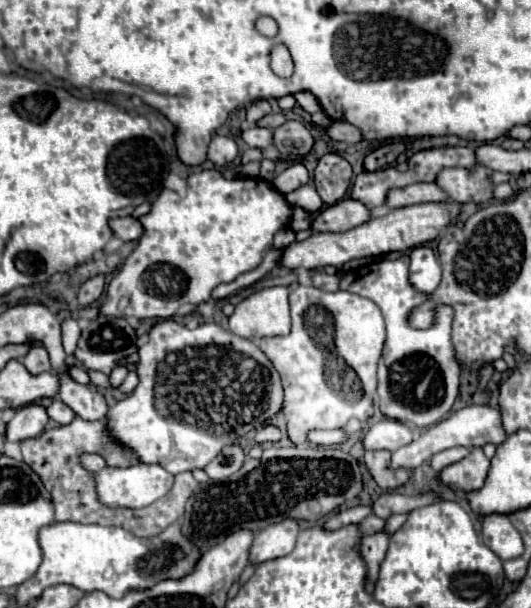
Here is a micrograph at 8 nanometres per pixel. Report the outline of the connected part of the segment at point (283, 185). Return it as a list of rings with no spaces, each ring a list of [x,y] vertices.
[[[293,164],[293,166],[289,166],[287,170],[283,170],[279,176],[275,176],[273,186],[275,186],[279,192],[287,194],[287,192],[293,192],[293,190],[305,186],[307,182],[309,182],[307,168],[305,168],[303,164]]]

